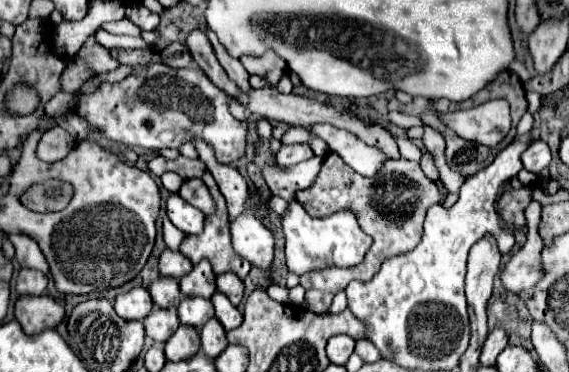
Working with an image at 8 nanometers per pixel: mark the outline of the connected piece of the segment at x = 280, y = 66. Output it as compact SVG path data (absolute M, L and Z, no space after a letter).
M267 49L261 57L253 57L253 55L243 55L239 59L243 63L243 67L253 75L261 75L267 79L267 83L271 87L277 85L277 81L281 79L281 75L285 73L287 69L287 63L273 51L273 49Z

